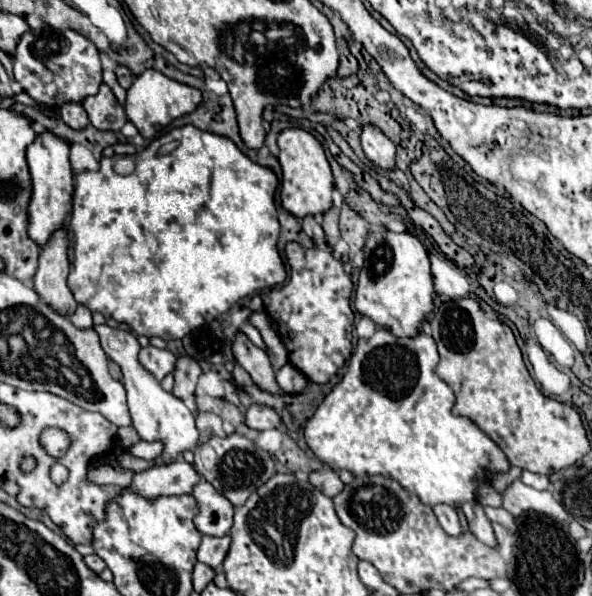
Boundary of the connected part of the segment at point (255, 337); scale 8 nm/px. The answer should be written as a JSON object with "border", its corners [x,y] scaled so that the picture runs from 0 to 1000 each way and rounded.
{"border":[[[414,539],[404,552],[400,552],[404,559],[410,559],[431,582],[438,582],[438,586],[448,586],[448,576],[444,576],[444,569],[441,569],[441,559],[421,542],[421,539]]]}

